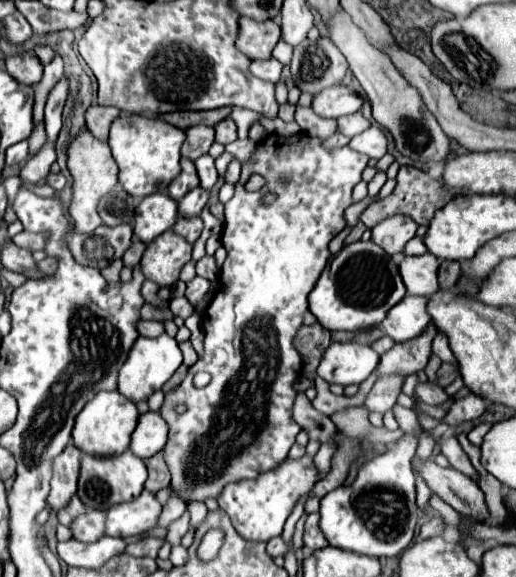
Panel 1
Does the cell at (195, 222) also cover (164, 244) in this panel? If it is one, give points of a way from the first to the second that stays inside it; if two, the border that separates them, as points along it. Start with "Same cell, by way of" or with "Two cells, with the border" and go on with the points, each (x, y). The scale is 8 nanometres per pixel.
Two cells, with the border (172, 230), (175, 231), (175, 233), (178, 233), (179, 235), (185, 237), (185, 239), (190, 244), (193, 244)

